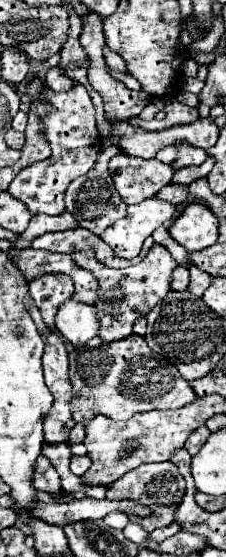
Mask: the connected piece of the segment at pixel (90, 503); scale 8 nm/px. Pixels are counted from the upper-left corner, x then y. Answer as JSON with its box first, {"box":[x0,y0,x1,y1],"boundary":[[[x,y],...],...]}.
{"box":[31,498,149,526],"boundary":[[[83,498],[83,500],[71,500],[71,502],[39,502],[35,508],[31,508],[31,516],[39,516],[41,520],[47,520],[47,524],[55,526],[67,526],[81,520],[99,520],[105,518],[109,512],[121,510],[121,512],[133,512],[137,516],[149,516],[149,508],[141,504],[133,504],[131,500],[95,500],[95,498]]]}

